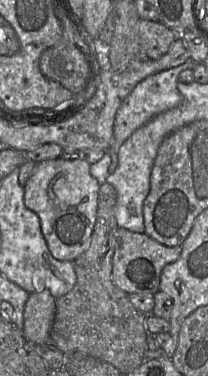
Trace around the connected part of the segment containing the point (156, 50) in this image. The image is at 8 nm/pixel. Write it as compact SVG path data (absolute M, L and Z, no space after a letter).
M140 19L138 22L140 44L147 57L158 60L165 55L178 37L178 33L162 22Z

